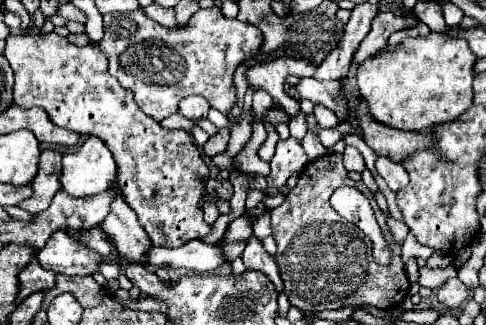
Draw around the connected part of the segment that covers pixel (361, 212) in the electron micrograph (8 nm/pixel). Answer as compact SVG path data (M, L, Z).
M340 187L340 189L336 189L332 193L330 205L334 207L334 211L340 217L354 223L371 240L374 261L380 265L389 264L391 257L389 243L384 238L382 230L376 221L369 199L366 199L354 187Z

